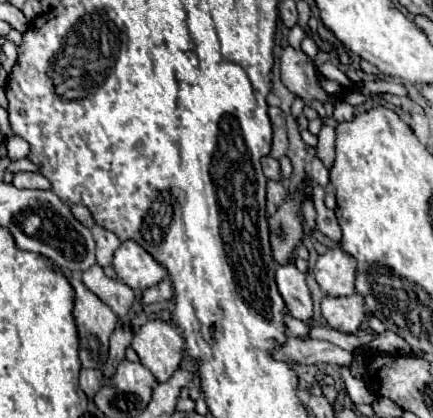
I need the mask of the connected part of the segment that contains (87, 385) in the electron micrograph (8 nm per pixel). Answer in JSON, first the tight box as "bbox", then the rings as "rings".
{"bbox":[79,368,99,398],"rings":[[[81,368],[79,384],[81,384],[83,392],[91,398],[97,392],[97,388],[99,388],[99,372],[91,370],[91,368]]]}

